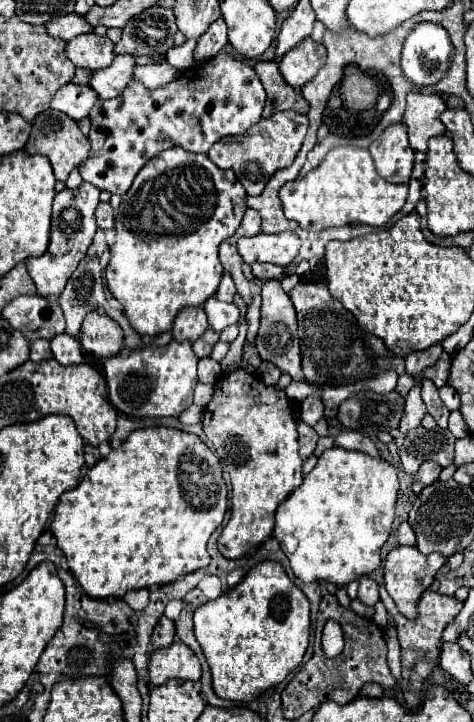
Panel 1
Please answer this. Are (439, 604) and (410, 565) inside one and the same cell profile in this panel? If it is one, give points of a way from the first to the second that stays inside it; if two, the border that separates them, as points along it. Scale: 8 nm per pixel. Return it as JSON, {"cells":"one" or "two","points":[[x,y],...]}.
{"cells":"two","points":[[390,597],[393,599],[398,611],[404,617],[412,620],[416,618],[417,602],[420,600],[422,593],[432,588]]}

